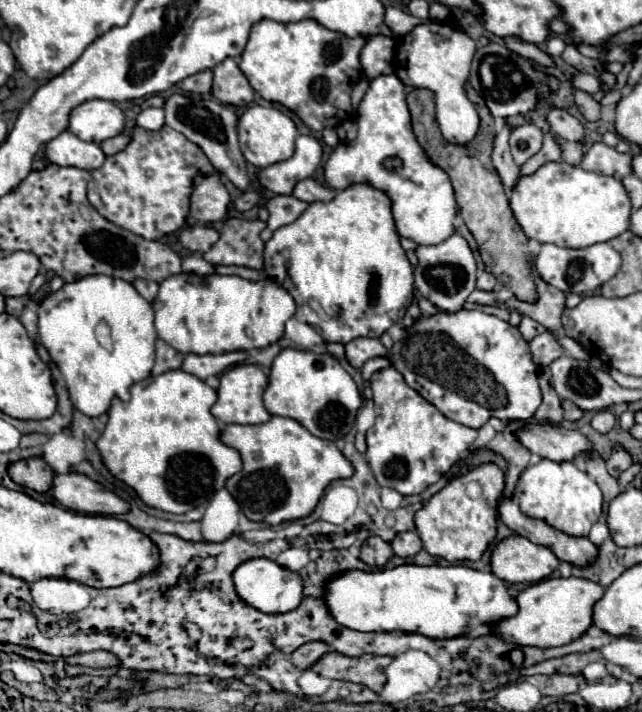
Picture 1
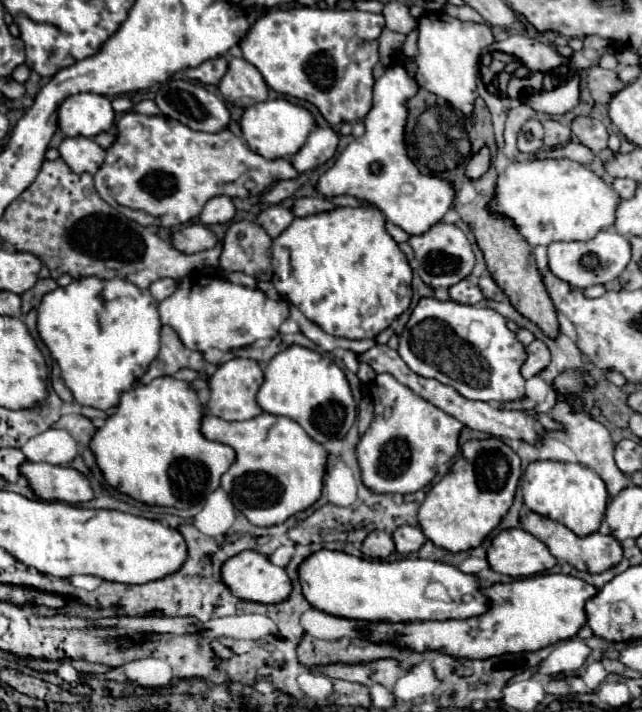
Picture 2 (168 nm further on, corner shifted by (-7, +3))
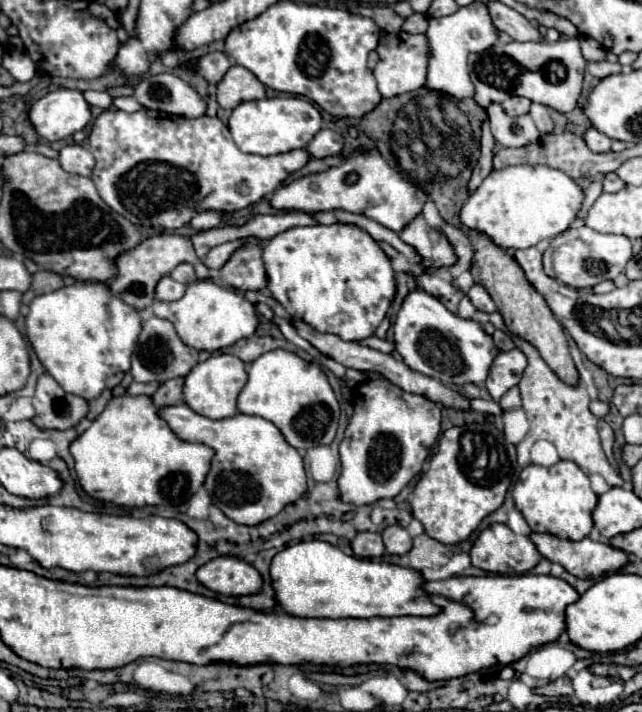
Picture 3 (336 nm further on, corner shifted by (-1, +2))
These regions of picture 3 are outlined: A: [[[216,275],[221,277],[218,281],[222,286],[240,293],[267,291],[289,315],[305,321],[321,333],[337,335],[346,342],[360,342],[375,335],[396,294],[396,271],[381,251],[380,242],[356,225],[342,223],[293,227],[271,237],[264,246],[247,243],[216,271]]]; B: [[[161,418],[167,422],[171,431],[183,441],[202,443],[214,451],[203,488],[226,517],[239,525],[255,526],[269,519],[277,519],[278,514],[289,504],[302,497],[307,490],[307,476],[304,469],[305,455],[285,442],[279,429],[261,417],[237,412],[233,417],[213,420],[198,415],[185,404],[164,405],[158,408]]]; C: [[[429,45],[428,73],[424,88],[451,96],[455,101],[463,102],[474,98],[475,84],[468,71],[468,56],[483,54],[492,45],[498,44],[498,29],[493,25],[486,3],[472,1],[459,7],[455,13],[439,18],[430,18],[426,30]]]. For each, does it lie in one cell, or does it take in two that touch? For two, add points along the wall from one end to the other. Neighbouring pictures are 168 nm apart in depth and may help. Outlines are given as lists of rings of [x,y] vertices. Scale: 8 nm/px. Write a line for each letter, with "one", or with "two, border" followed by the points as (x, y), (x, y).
A: two, border (262, 246), (261, 260), (266, 274), (266, 290)
B: one
C: one

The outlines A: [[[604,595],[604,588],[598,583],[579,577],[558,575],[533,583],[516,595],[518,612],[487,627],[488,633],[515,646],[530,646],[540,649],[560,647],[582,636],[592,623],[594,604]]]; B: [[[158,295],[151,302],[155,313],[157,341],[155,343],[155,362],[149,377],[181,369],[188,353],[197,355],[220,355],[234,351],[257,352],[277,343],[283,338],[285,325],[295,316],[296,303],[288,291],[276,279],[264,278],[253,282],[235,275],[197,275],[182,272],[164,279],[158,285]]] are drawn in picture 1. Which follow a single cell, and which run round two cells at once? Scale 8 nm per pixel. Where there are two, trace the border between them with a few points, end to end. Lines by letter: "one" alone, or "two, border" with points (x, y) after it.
A: one
B: two, border (157, 338), (163, 339), (184, 356)

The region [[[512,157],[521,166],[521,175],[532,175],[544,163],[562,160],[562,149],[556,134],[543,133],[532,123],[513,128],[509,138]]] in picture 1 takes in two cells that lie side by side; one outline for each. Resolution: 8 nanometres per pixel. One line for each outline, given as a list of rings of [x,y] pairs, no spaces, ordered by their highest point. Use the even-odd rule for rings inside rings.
[[[525,123],[520,127],[513,128],[509,145],[516,165],[524,165],[526,160],[540,151],[543,134],[543,131],[532,123]]]
[[[549,130],[543,134],[540,151],[537,151],[530,159],[526,160],[524,165],[521,165],[521,175],[532,175],[544,163],[559,162],[560,160],[562,160],[562,149],[559,145],[559,140],[556,134]]]

